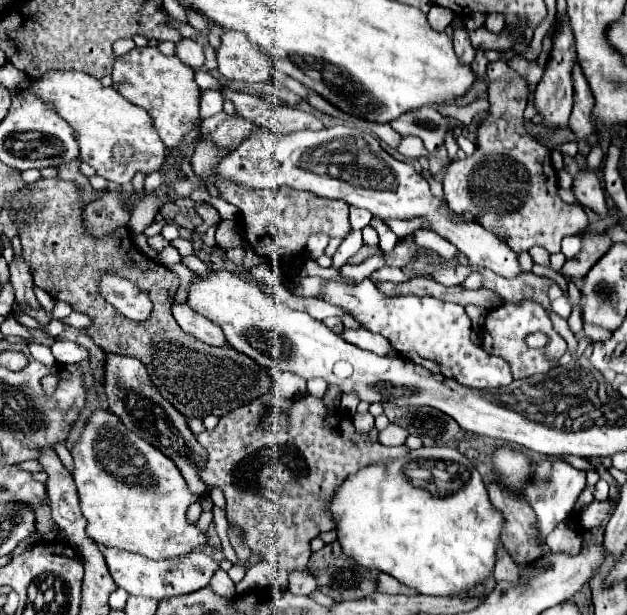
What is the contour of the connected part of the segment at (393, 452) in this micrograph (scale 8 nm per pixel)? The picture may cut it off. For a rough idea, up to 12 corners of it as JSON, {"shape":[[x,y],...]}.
{"shape":[[308,393],[196,439],[252,553],[308,571],[336,487],[410,453]]}

